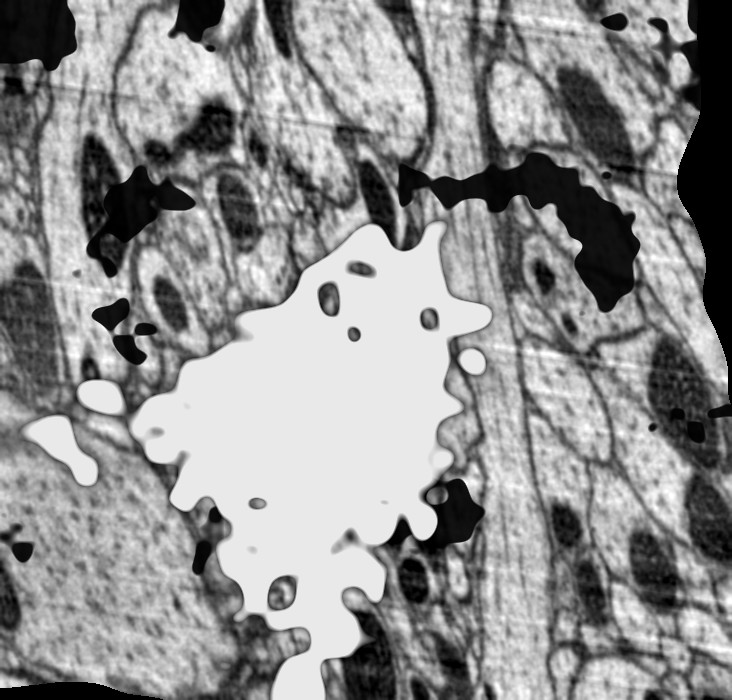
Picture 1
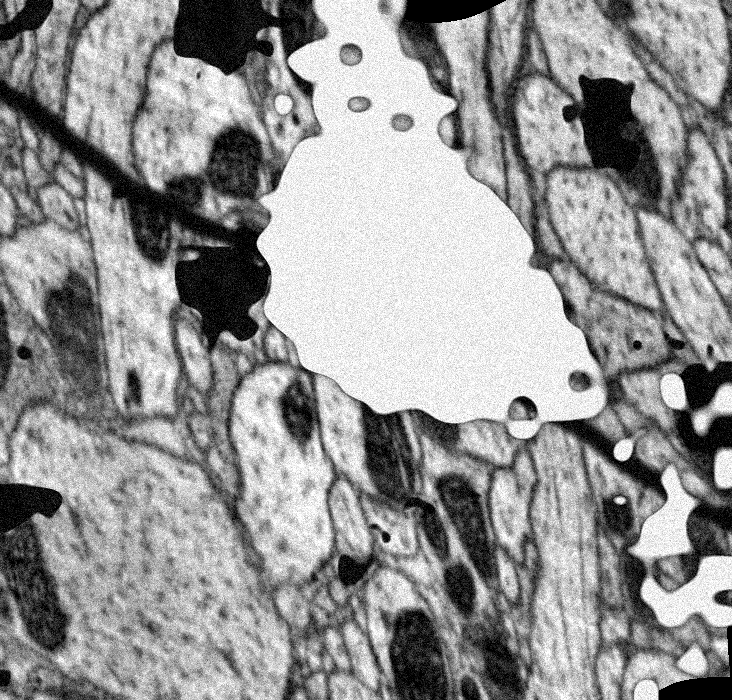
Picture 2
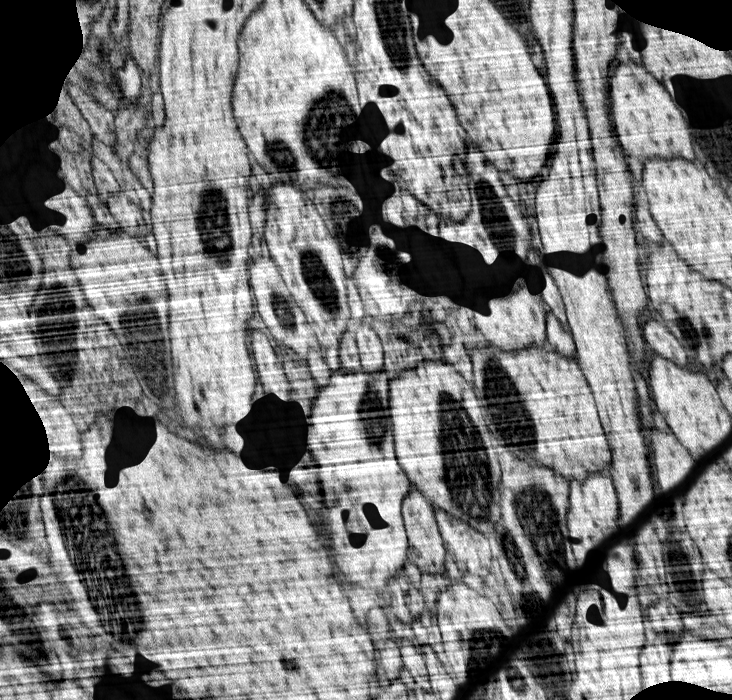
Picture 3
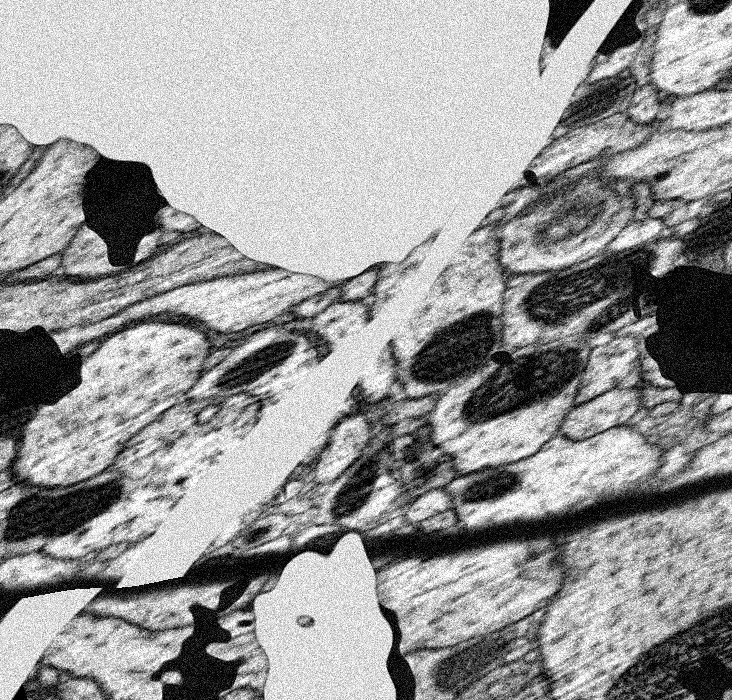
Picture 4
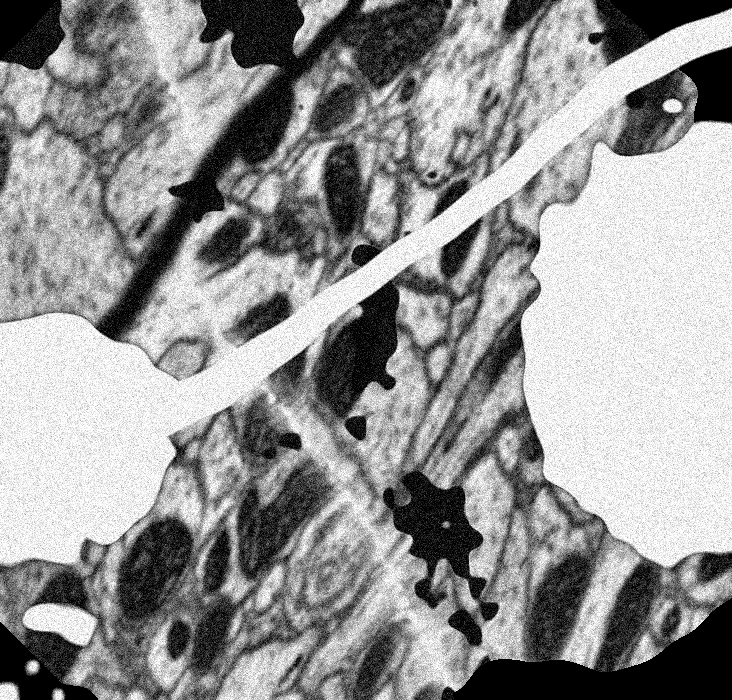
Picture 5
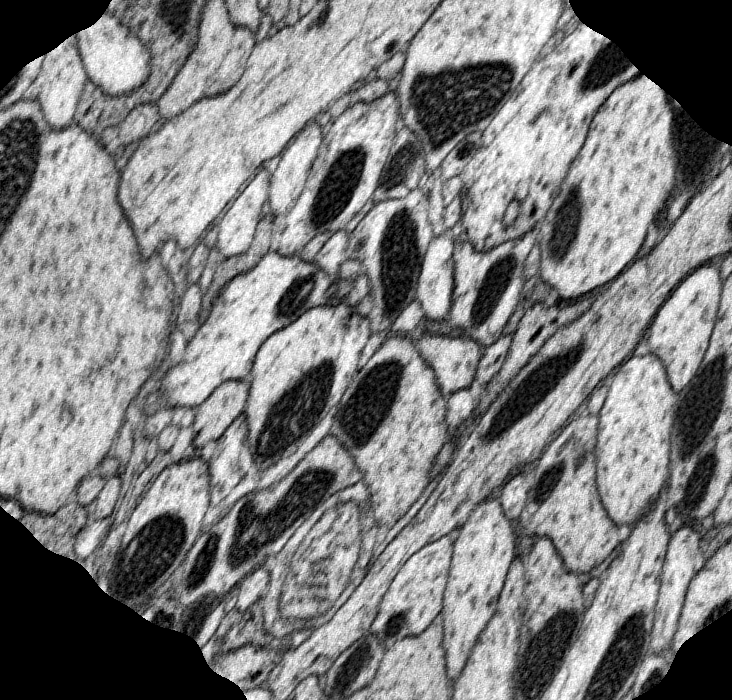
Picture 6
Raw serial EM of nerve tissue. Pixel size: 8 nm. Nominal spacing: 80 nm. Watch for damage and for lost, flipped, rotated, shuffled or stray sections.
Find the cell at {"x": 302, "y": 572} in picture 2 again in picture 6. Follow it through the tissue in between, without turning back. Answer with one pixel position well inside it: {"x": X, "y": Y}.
{"x": 261, "y": 303}

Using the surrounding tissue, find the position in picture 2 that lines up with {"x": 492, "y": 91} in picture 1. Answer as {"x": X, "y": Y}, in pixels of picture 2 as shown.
{"x": 520, "y": 118}

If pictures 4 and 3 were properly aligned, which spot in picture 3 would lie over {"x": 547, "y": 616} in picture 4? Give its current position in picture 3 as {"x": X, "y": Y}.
{"x": 168, "y": 433}

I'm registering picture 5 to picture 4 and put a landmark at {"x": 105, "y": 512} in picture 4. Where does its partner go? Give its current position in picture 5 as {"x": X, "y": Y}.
{"x": 498, "y": 21}

